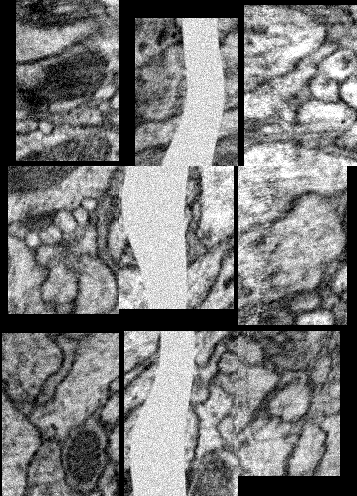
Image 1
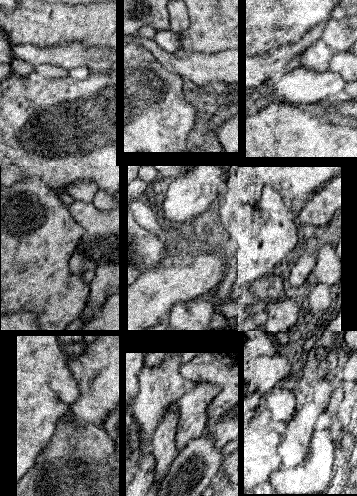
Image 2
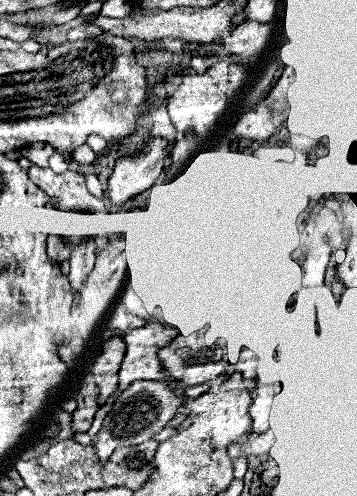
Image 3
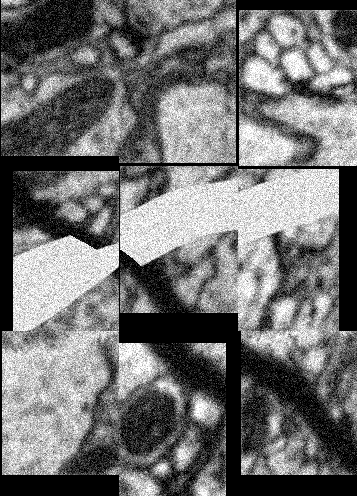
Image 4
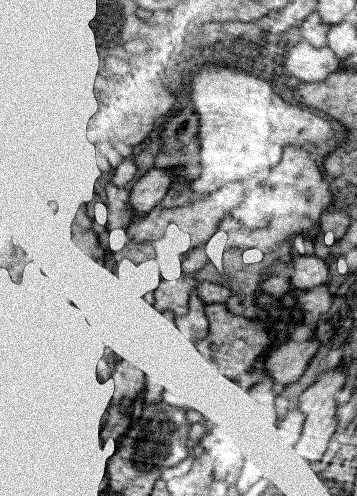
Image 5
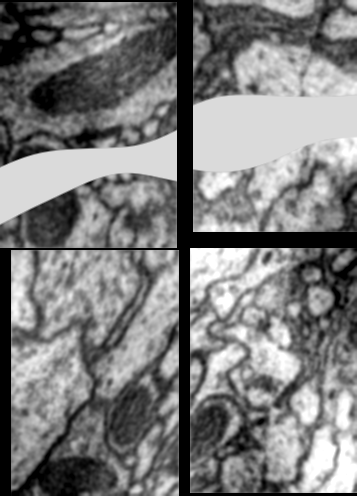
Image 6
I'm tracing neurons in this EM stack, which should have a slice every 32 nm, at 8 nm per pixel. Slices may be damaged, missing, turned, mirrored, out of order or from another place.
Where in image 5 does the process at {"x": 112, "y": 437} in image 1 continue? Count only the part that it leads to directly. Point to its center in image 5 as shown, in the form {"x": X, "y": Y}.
{"x": 128, "y": 377}

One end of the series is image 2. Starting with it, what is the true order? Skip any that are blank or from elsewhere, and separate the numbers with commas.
2, 3, 6, 1, 4, 5

